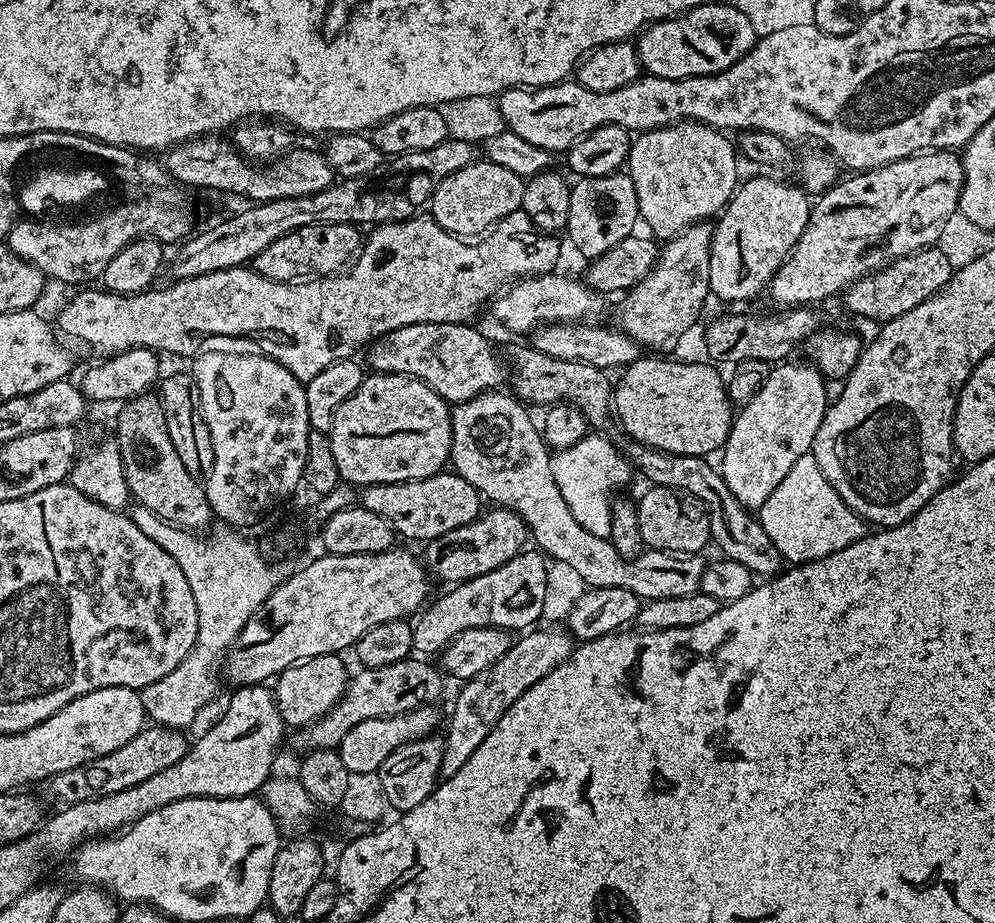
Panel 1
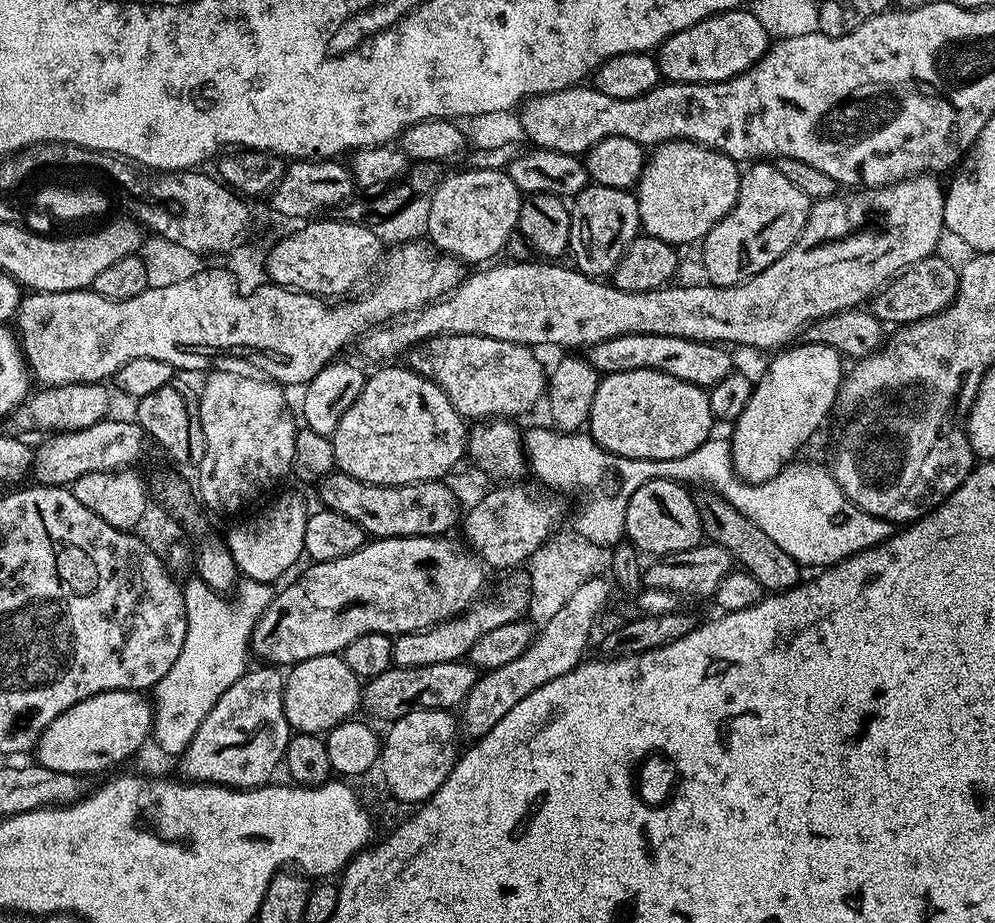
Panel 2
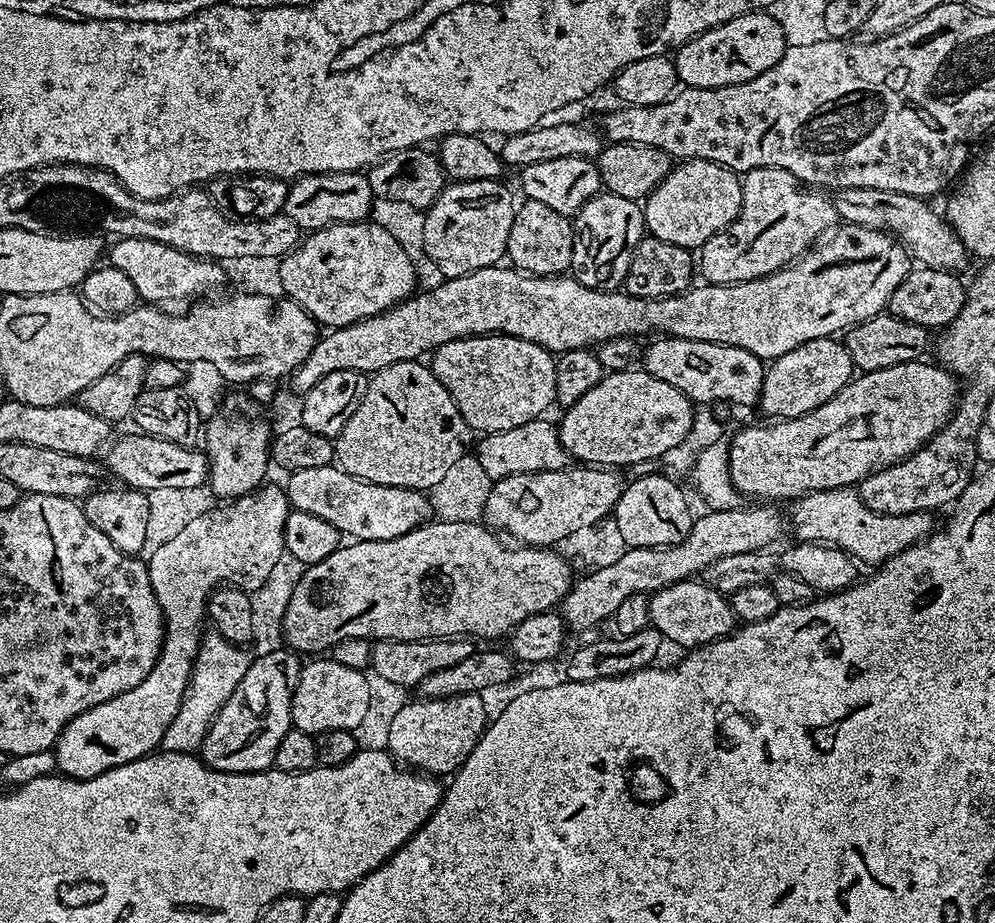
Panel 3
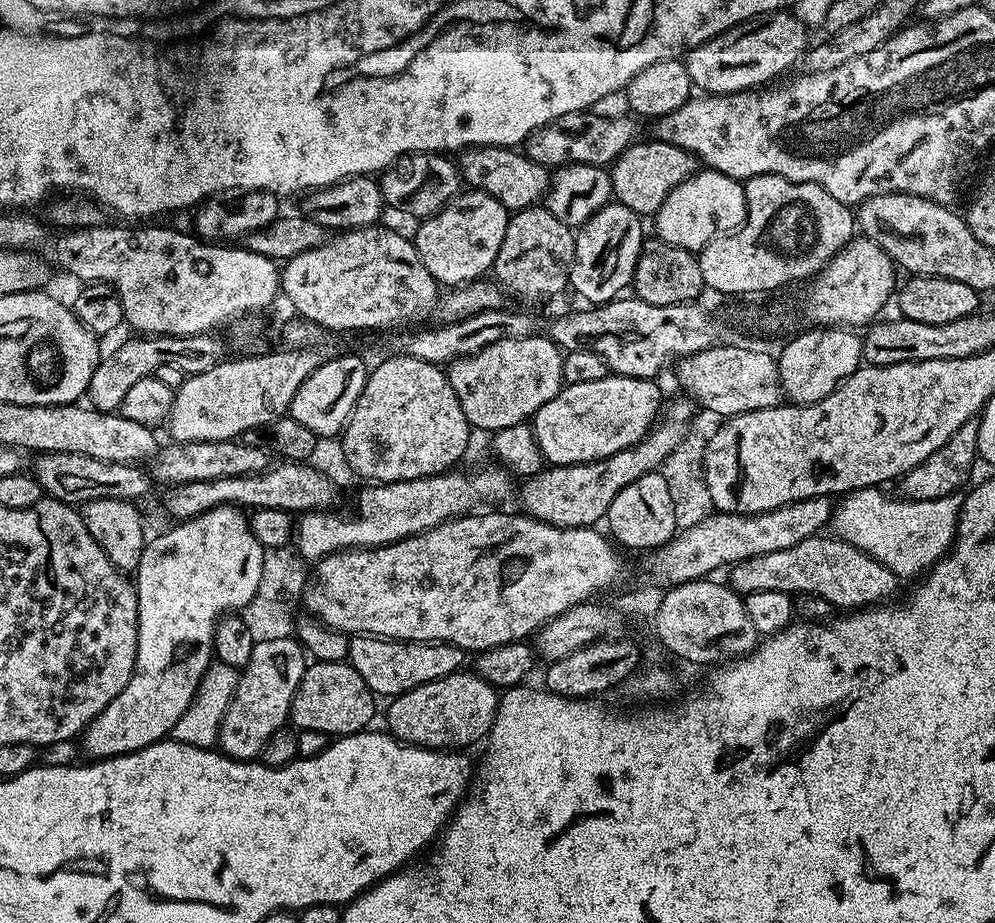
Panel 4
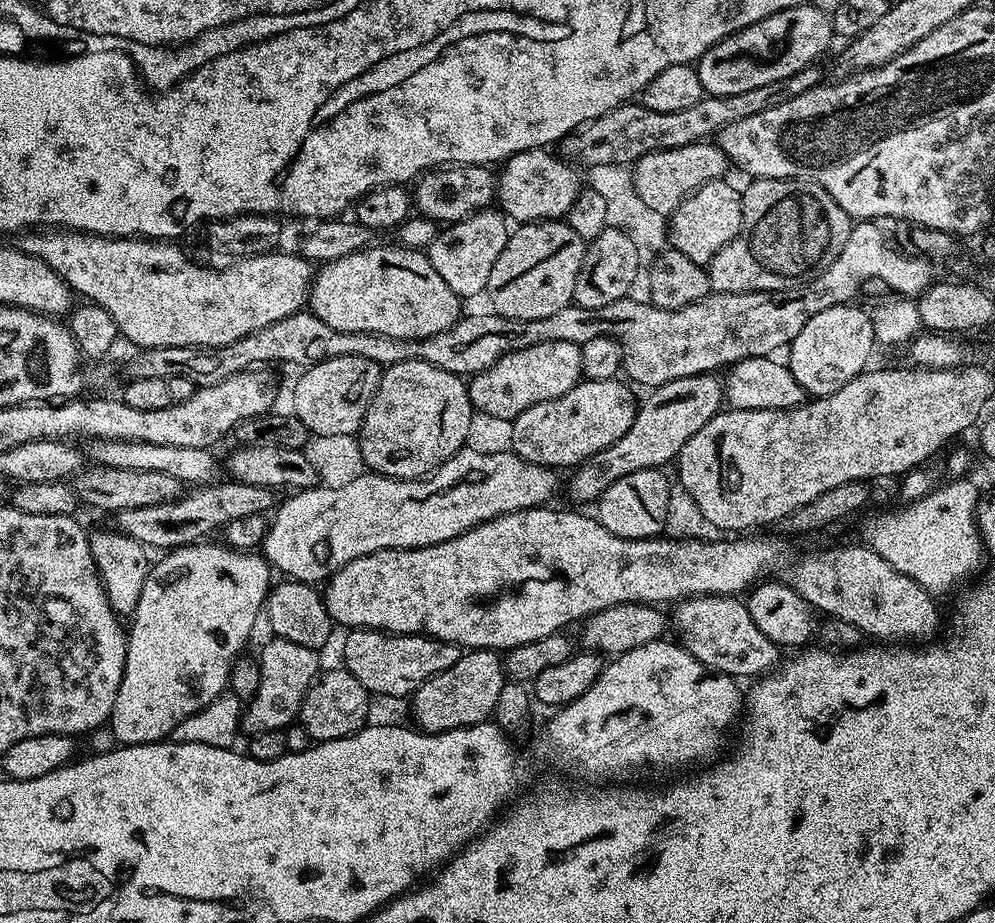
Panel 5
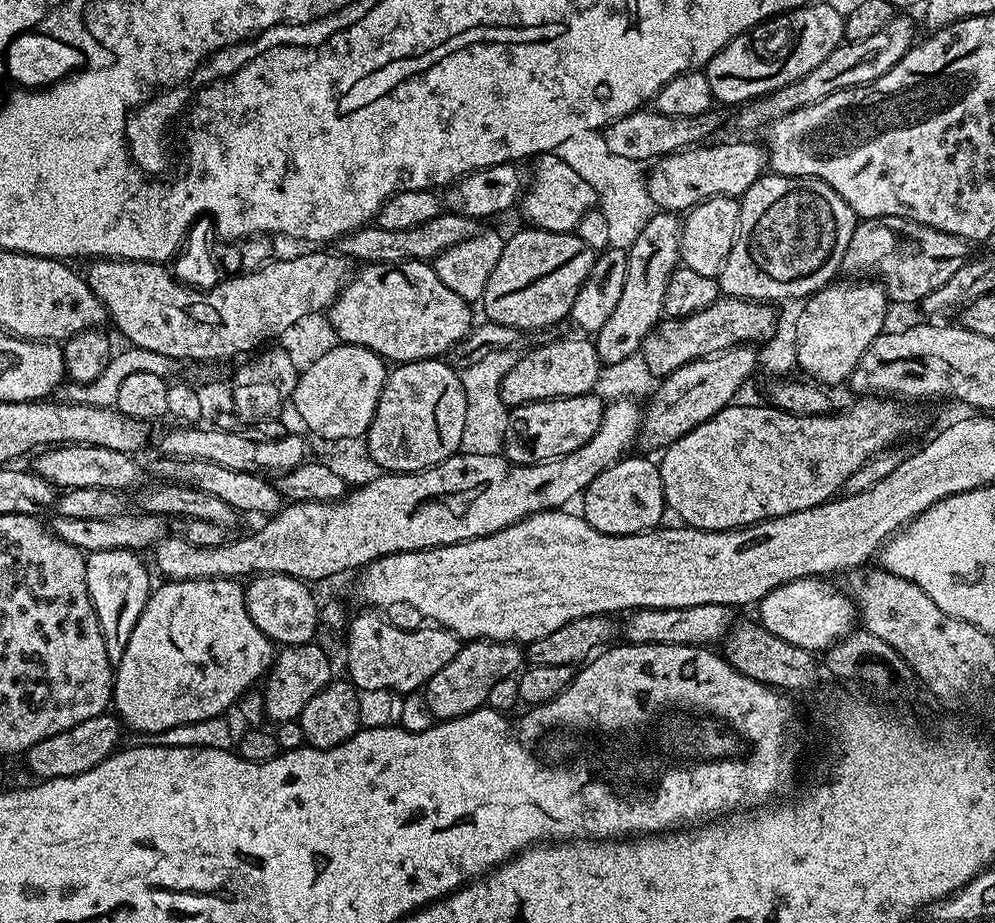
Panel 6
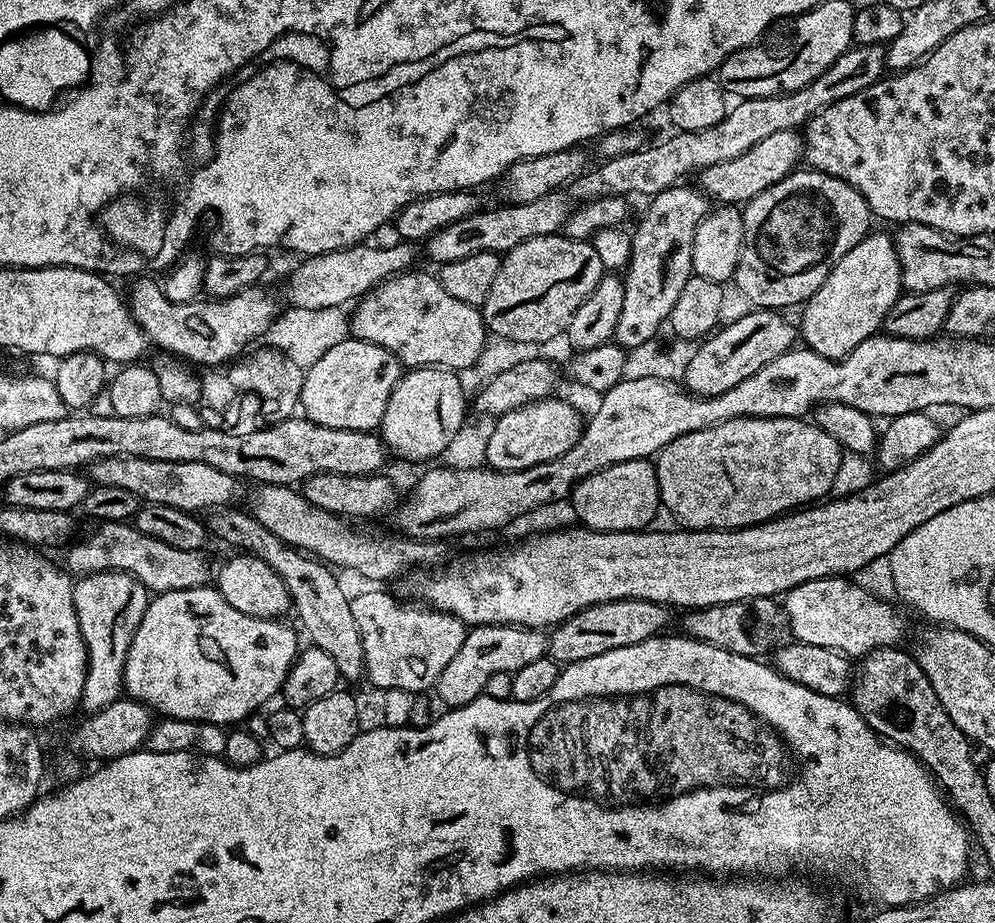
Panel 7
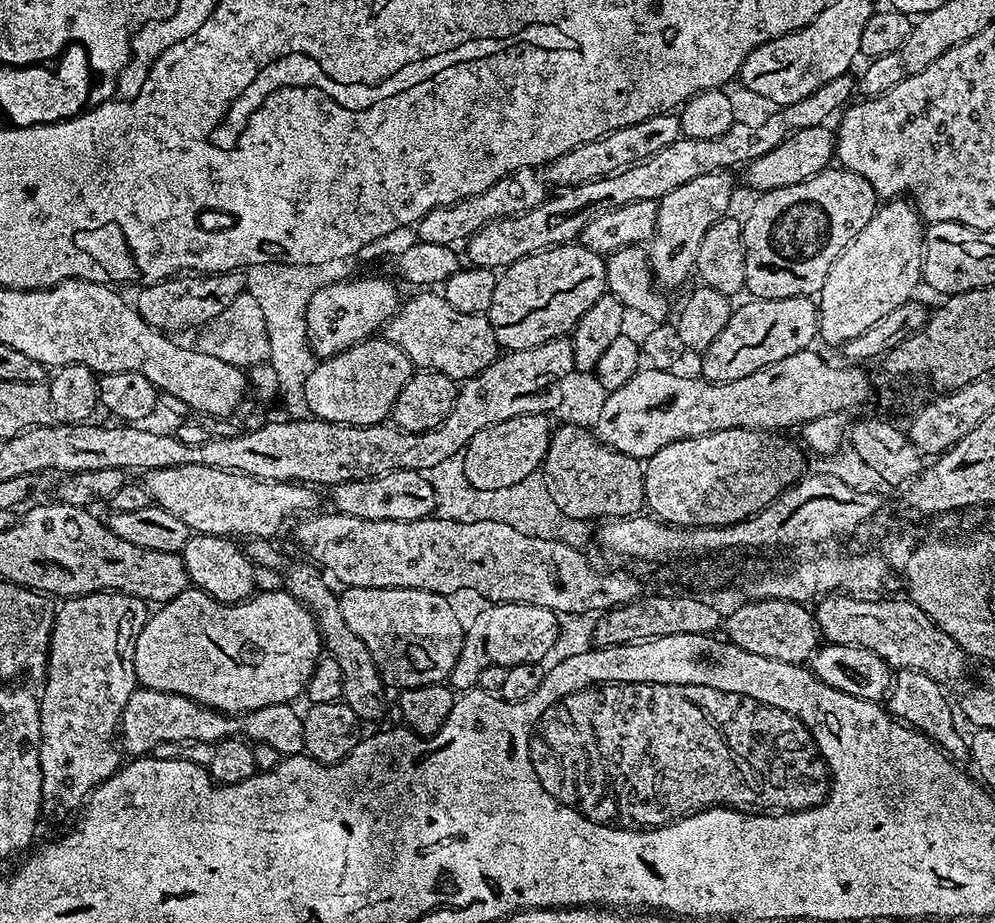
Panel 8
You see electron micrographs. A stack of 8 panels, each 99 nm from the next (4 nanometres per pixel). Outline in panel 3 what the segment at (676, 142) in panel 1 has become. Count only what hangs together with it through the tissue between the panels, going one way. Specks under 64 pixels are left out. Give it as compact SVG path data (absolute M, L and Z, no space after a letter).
M686 160L677 163L661 184L643 201L644 227L647 235L662 238L674 246L689 250L699 249L714 234L718 234L736 221L742 206L742 180L731 168L715 164L709 160Z

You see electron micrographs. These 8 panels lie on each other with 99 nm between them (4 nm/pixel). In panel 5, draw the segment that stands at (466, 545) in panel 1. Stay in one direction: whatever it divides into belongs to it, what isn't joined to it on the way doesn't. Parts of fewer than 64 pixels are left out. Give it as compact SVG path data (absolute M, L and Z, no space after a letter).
M711 372L666 382L660 388L651 389L647 395L645 400L639 401L634 422L623 438L591 456L571 473L572 481L569 484L567 481L566 492L568 488L569 494L578 503L591 505L626 474L671 465L679 456L682 446L686 446L686 442L690 442L690 438L694 438L694 434L698 434L698 430L702 430L702 426L706 426L706 422L721 411L726 400L723 379Z

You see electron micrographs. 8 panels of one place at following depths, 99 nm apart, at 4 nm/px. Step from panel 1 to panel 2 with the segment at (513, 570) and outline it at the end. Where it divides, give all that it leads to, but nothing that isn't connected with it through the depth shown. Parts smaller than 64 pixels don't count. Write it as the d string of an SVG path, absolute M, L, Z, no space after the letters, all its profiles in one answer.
M527 579L508 580L505 584L497 586L493 596L487 596L477 599L476 603L470 605L466 611L451 616L441 624L435 624L433 628L426 628L419 632L403 632L402 635L395 637L392 642L393 665L398 668L413 668L434 666L437 662L464 660L468 651L474 646L474 642L482 638L482 634L487 634L498 626L506 626L515 620L523 620L529 615L528 603L531 594Z

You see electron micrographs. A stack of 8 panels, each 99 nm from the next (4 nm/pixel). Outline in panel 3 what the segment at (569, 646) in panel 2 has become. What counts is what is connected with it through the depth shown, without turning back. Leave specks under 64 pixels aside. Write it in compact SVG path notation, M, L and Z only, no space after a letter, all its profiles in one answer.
M741 506L722 510L721 512L705 511L705 516L697 515L692 521L690 534L682 538L680 544L671 544L668 548L628 548L618 562L610 566L593 568L585 571L584 577L577 579L562 601L562 615L565 625L576 632L584 632L603 620L611 621L616 615L618 606L630 598L630 594L654 593L680 580L686 580L703 573L705 568L713 564L718 558L726 558L729 554L746 554L747 552L763 552L773 547L772 543L780 536L780 516L772 506L756 506L760 508L747 508Z

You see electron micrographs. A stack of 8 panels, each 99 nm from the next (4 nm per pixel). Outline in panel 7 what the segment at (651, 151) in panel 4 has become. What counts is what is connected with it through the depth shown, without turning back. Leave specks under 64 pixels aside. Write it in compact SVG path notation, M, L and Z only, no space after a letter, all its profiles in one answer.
M778 130L778 134L770 134L762 138L758 146L750 146L746 154L738 154L738 158L730 158L730 162L718 162L718 166L710 166L698 174L698 184L705 196L724 206L743 206L762 190L782 182L791 172L797 171L804 154L804 138L797 130Z

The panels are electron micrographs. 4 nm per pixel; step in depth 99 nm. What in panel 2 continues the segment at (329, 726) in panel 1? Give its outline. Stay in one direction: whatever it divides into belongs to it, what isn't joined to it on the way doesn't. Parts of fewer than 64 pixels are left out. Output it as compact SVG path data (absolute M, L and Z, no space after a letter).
M464 660L413 668L393 666L363 685L362 708L383 722L397 720L419 708L456 710L468 697L470 690L474 690L477 679L478 669Z

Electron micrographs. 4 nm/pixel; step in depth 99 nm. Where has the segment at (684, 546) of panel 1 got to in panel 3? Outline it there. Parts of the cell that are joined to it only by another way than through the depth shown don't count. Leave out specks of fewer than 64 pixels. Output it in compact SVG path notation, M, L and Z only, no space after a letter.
M660 475L635 477L618 498L614 517L628 548L668 548L690 534L694 512L688 509L683 490L670 477Z

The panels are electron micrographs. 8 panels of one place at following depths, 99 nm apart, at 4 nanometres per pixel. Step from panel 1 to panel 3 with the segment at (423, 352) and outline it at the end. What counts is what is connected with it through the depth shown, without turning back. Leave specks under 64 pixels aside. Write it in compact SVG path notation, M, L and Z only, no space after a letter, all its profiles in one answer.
M467 336L446 342L431 353L430 367L473 433L526 426L526 422L541 419L556 398L556 356L517 336Z

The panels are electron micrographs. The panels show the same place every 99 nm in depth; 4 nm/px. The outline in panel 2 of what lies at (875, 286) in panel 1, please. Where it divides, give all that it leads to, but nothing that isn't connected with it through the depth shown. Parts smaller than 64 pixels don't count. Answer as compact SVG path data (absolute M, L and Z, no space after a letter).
M933 254L922 258L911 268L905 268L899 276L884 285L870 301L870 311L885 326L903 326L913 324L922 318L938 314L955 298L960 274L957 268L944 262L940 256Z

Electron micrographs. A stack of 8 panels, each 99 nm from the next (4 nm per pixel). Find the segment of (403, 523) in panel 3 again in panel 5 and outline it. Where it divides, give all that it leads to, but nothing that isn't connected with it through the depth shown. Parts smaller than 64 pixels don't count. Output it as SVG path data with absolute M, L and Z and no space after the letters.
M217 482L197 487L196 492L185 494L179 500L171 500L158 506L138 506L134 510L122 510L115 513L115 527L134 538L149 550L171 550L184 548L187 544L203 541L212 531L223 530L227 524L238 518L268 514L277 507L277 493L271 488L250 486L235 482Z

